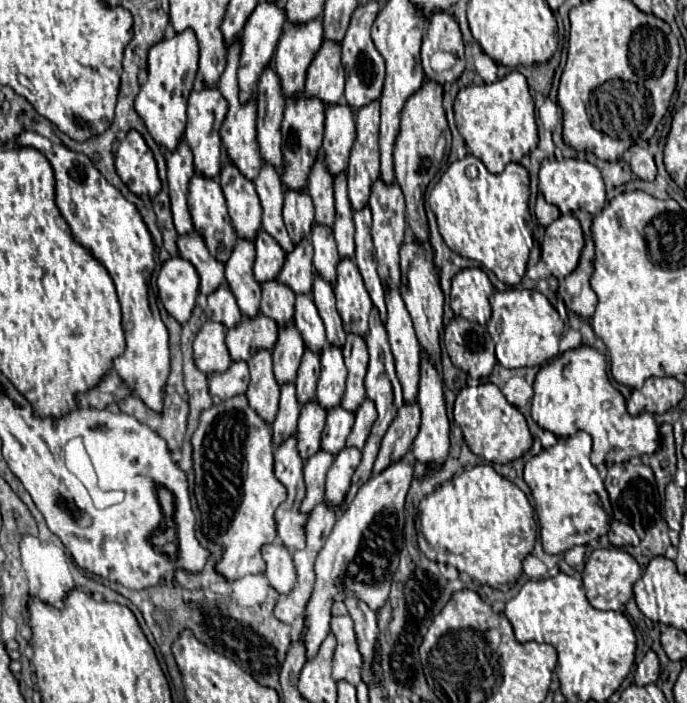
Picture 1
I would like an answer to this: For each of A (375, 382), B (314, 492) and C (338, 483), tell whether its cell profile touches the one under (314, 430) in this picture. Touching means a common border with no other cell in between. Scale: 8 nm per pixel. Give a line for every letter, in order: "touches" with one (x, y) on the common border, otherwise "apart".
A: apart
B: touches (313, 455)
C: apart

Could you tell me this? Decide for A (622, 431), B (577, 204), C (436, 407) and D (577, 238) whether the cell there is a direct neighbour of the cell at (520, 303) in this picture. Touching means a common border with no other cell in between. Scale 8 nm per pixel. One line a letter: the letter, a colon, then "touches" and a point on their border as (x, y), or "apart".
A: touches (549, 361)
B: apart
C: apart
D: apart

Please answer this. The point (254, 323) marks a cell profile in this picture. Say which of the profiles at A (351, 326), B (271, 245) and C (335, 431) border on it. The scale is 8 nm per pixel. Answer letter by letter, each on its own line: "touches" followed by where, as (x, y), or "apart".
A: apart
B: apart
C: apart

